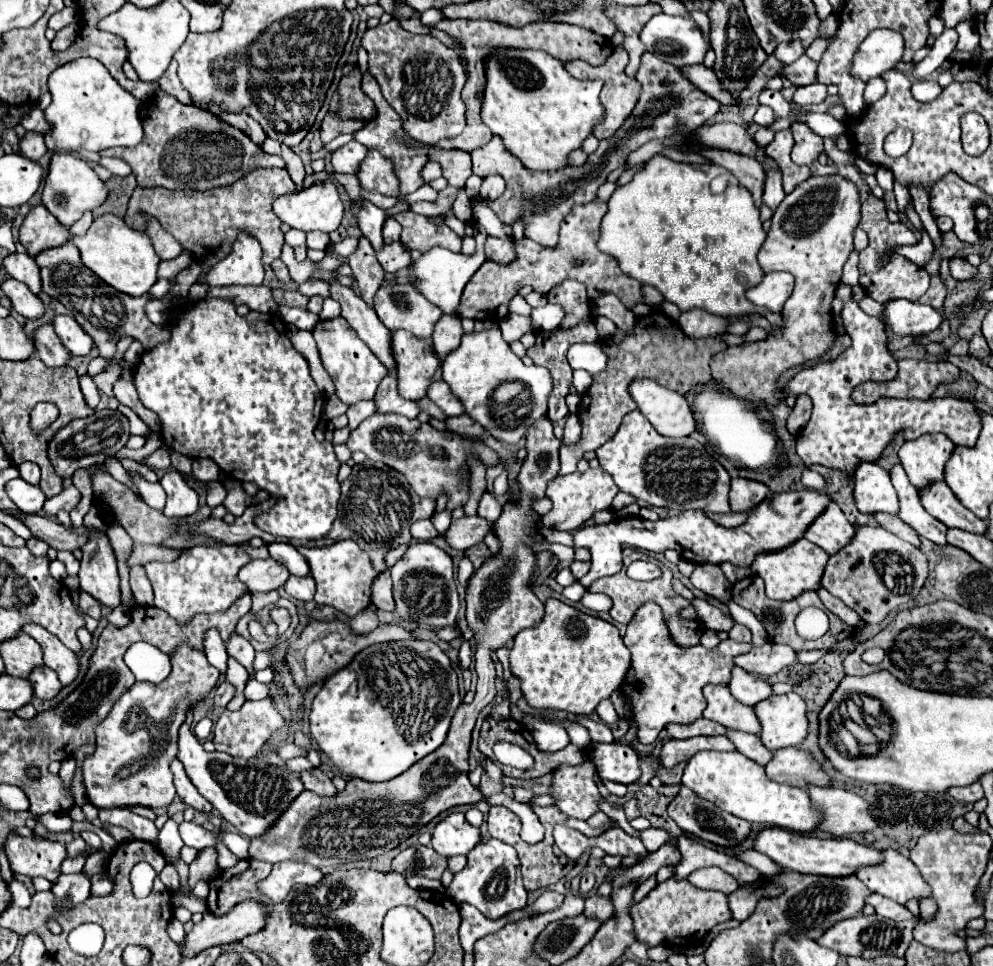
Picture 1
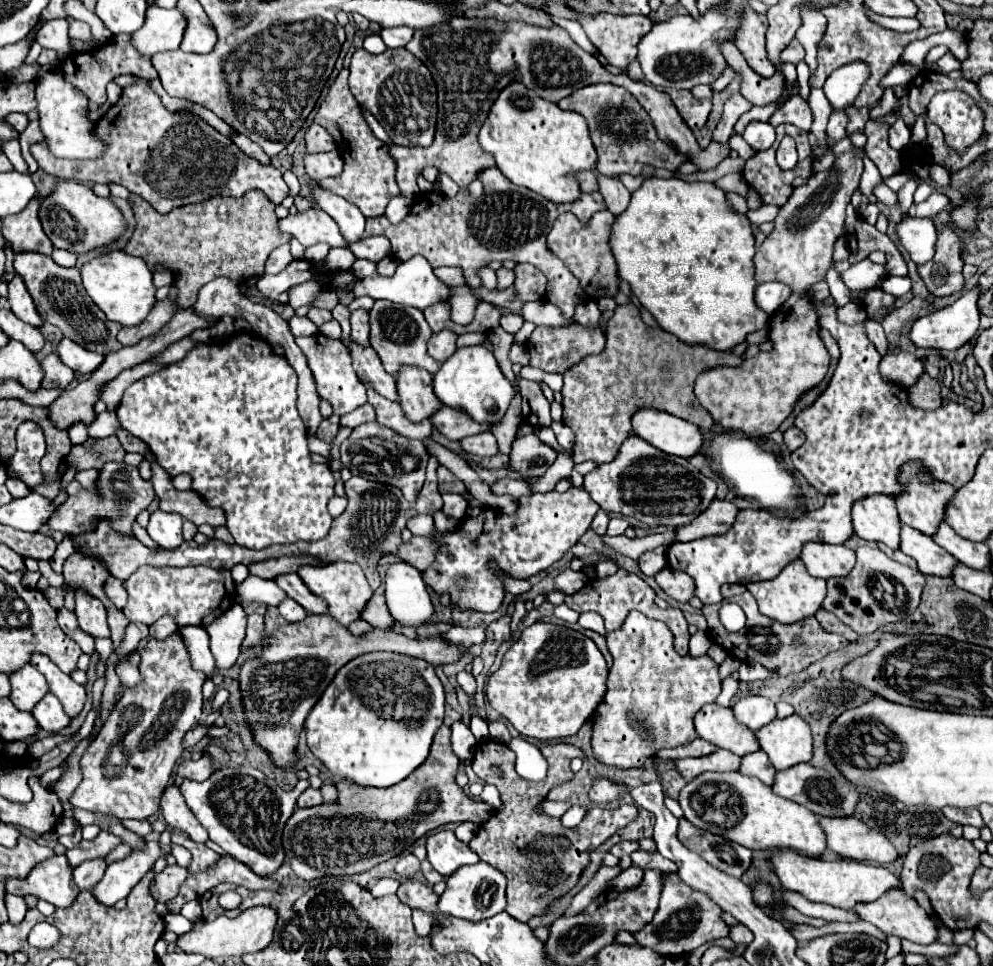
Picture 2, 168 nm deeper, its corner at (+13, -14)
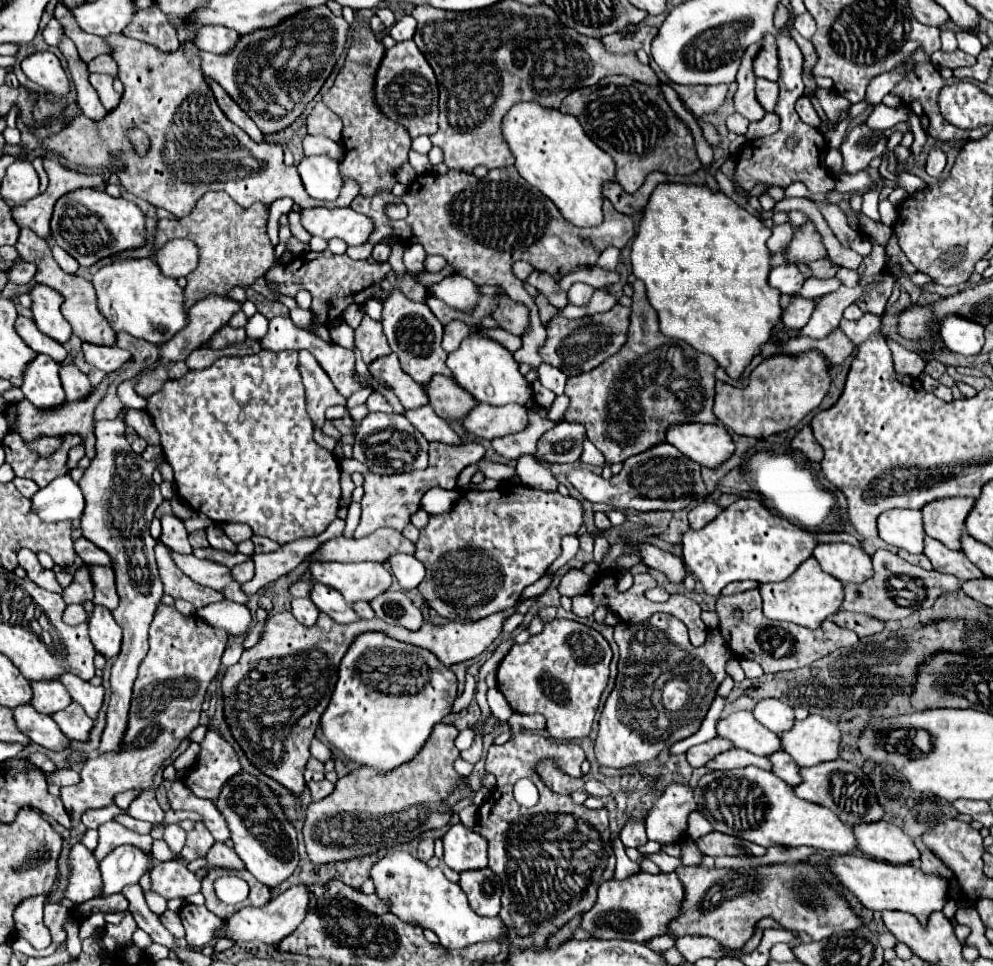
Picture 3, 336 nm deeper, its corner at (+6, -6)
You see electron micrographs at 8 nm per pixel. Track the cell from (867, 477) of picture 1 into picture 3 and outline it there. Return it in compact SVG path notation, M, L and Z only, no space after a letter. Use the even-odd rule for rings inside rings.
M888 510L878 518L878 532L886 544L908 550L910 554L924 552L924 522L920 510Z

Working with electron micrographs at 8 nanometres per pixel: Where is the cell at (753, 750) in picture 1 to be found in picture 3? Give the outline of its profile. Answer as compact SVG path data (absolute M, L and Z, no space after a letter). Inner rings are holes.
M780 750L778 754L772 754L772 756L770 756L770 762L772 762L772 766L774 766L772 772L774 772L778 778L782 778L786 784L790 784L790 786L802 784L800 766L792 760L790 754L786 754L784 750Z

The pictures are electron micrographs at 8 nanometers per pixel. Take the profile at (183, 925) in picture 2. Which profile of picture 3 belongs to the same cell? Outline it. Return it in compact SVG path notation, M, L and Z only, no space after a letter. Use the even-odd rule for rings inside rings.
M184 904L178 914L180 914L182 924L186 928L186 942L192 948L204 948L214 938L226 934L224 932L224 920L220 920L206 906Z

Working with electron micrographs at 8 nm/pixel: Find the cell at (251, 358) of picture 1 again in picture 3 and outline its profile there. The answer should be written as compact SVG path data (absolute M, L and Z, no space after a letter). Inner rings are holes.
M262 350L258 354L244 356L244 358L242 356L220 358L206 370L190 370L184 376L184 380L180 380L180 384L178 384L178 380L170 380L158 394L154 394L154 398L148 398L146 414L154 420L154 426L160 432L160 442L162 442L166 462L174 470L174 484L176 484L176 492L178 492L176 496L180 500L184 500L194 512L206 514L212 522L216 522L216 524L230 524L230 522L248 524L254 534L266 536L270 540L278 542L280 546L284 546L298 538L322 534L330 526L330 522L336 518L338 504L340 504L340 464L332 452L318 446L312 438L314 426L306 412L304 386L302 386L302 378L300 378L300 370L298 370L298 352L264 352Z

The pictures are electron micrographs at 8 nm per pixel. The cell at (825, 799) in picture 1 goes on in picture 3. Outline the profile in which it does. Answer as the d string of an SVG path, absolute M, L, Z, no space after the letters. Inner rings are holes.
M872 822L866 826L856 826L854 834L858 838L860 852L880 858L890 864L912 864L920 860L920 850L898 826L890 822Z

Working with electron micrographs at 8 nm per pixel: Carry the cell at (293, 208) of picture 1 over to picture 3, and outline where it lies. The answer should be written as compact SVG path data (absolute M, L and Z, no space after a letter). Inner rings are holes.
M310 208L300 214L304 228L312 236L342 238L348 246L364 244L374 232L374 222L352 208Z

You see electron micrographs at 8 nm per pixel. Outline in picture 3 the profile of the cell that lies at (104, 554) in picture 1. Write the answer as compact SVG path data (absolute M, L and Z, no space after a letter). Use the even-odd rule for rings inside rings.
M96 606L88 618L88 626L90 626L90 640L96 652L108 660L114 660L120 652L122 628L114 622L110 610L106 610L104 606Z

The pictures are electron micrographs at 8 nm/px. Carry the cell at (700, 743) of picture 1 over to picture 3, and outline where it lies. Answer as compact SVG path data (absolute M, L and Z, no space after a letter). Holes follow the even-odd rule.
M728 750L724 754L718 754L706 768L708 770L734 770L734 768L746 768L746 766L758 766L762 770L772 770L772 764L768 758L756 756L748 750Z

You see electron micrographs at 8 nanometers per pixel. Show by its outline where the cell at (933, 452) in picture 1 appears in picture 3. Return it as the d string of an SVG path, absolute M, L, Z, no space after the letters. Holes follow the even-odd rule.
M946 498L942 502L930 502L922 508L926 534L940 540L950 550L962 550L962 536L966 534L964 522L974 508L972 498Z

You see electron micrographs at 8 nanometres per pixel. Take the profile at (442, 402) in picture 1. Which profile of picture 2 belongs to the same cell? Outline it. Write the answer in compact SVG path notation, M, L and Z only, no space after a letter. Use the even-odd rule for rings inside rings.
M441 406L437 412L433 412L429 416L429 422L449 440L459 440L471 434L479 434L485 432L487 426L479 426L475 420L467 418L467 414L461 414L461 410L449 408L449 406Z

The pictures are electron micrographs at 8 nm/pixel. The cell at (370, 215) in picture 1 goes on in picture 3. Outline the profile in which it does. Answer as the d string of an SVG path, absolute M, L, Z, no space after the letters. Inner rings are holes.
M326 154L304 156L298 162L298 172L306 192L318 200L334 200L340 194L340 170L338 162Z

